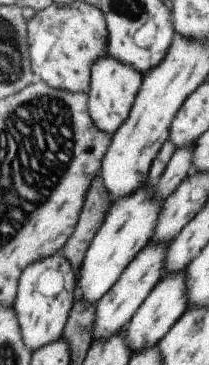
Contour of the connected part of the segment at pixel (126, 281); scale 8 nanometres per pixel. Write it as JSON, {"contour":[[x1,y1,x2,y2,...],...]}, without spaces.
{"contour":[[151,241,141,248,124,268,113,286,104,292,104,295,96,302,94,323,92,326,92,342,95,339,104,339,117,331,123,330,129,319,135,314,138,306,145,300,149,291,157,284,164,270,164,262,167,254,168,242]]}

